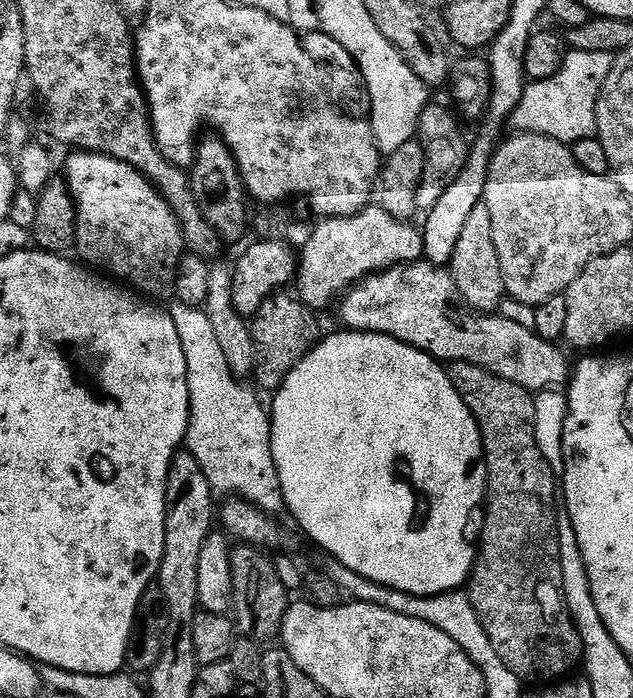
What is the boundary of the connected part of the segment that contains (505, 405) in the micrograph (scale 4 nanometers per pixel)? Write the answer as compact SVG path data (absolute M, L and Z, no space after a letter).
M455 361L451 365L450 375L452 383L456 385L458 394L466 402L466 406L474 414L474 418L480 427L482 442L484 443L484 455L488 462L488 491L486 493L486 509L484 520L484 537L478 540L478 555L476 558L476 567L472 569L472 578L466 585L466 595L472 599L474 610L490 638L490 646L498 650L498 658L506 662L506 666L522 682L528 680L544 680L540 682L552 682L563 672L571 670L575 664L579 665L582 660L581 642L579 632L576 629L575 622L567 608L567 598L563 592L562 566L559 558L559 526L558 526L558 479L551 470L550 462L543 456L535 438L535 402L533 393L528 392L522 386L510 382L506 378L498 378L490 374L485 368L474 366L470 362Z

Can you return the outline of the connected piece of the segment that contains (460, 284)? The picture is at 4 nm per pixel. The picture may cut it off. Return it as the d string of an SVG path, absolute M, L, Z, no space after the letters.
M482 202L475 206L462 229L462 236L454 250L450 271L456 291L469 309L480 314L492 314L505 299L504 275L498 258L498 250L494 246L494 226L490 222L490 210Z

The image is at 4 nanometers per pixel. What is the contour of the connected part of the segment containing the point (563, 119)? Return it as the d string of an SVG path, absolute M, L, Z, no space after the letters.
M590 50L569 51L562 70L545 80L531 81L522 94L522 102L512 112L511 127L517 133L536 132L573 146L582 139L596 136L596 107L600 91L614 63L611 52L593 54Z

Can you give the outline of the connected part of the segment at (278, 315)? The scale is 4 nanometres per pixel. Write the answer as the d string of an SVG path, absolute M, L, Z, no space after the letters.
M277 294L272 296L256 311L250 327L253 342L256 344L258 363L254 379L266 391L275 393L284 387L284 380L294 365L312 351L322 339L320 324L316 321L317 313L301 302L295 295Z

